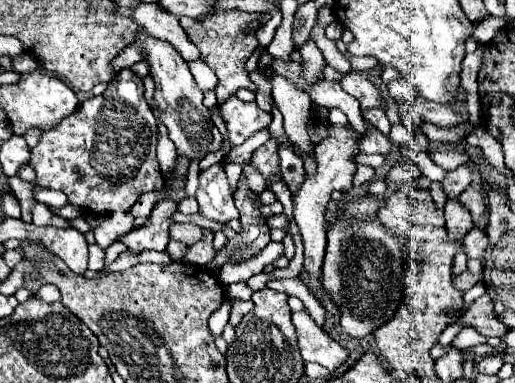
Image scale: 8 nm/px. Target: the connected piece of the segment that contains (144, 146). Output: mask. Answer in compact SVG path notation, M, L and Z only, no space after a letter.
M123 68L103 96L87 98L77 112L63 118L53 130L43 132L31 150L37 184L65 192L69 204L81 206L91 216L105 216L105 212L115 210L129 212L141 194L163 190L165 180L155 156L157 120L143 92L143 80Z

